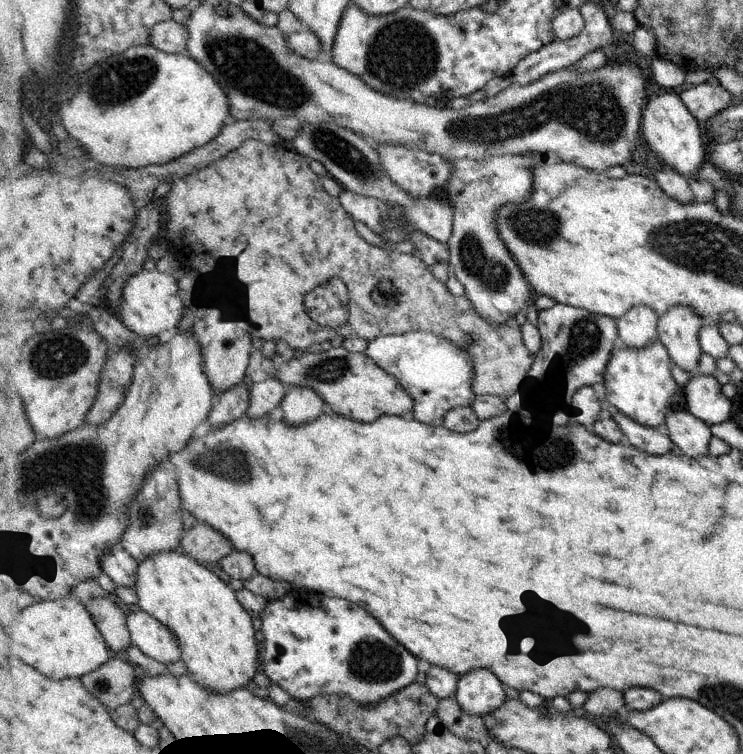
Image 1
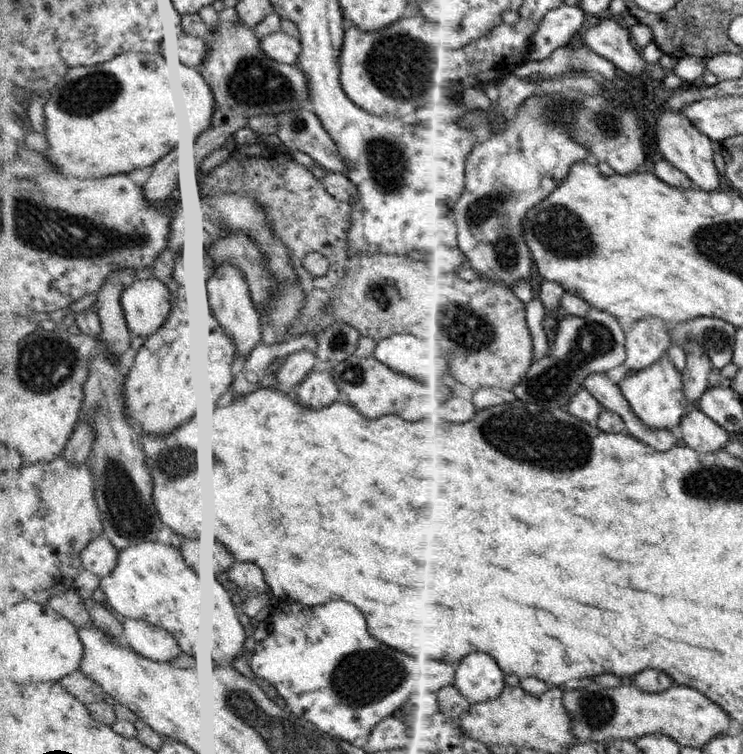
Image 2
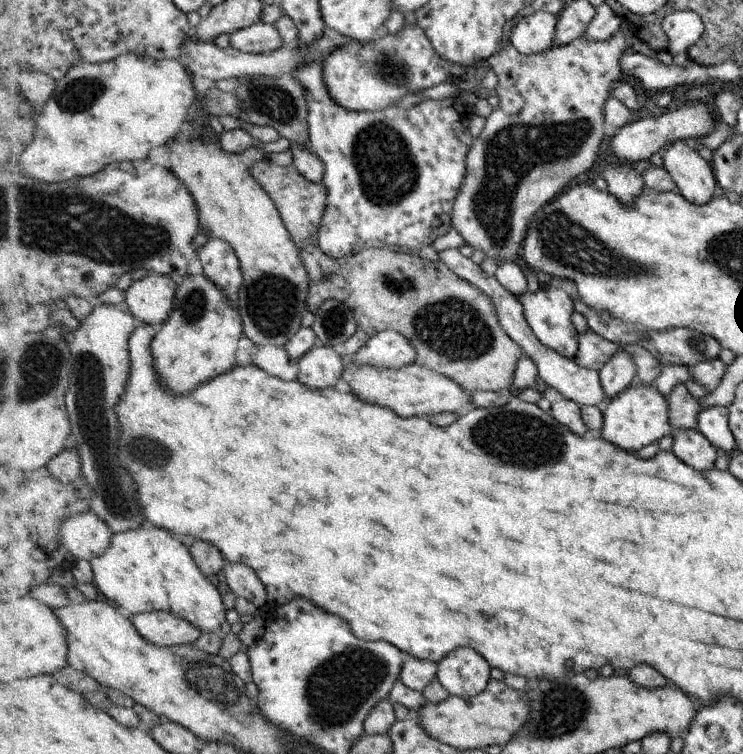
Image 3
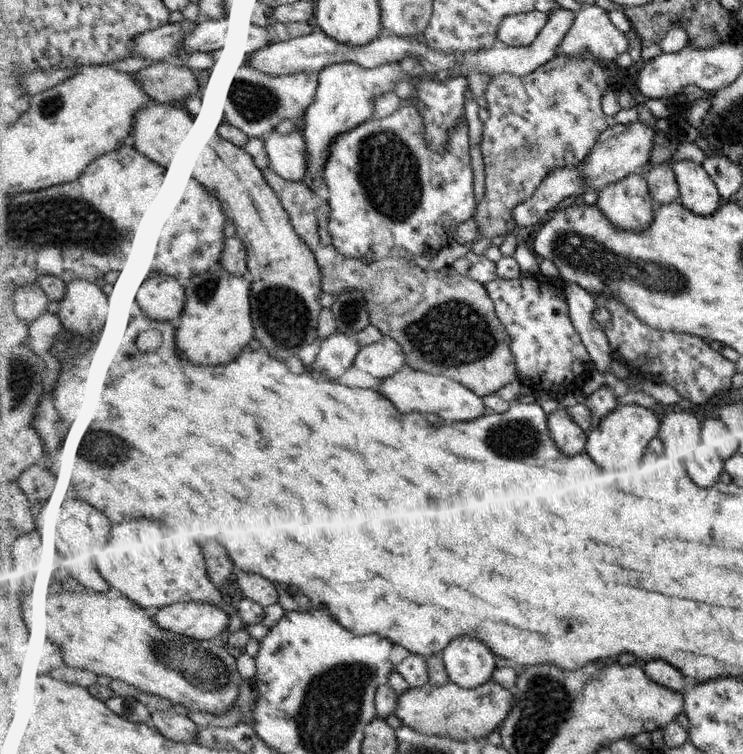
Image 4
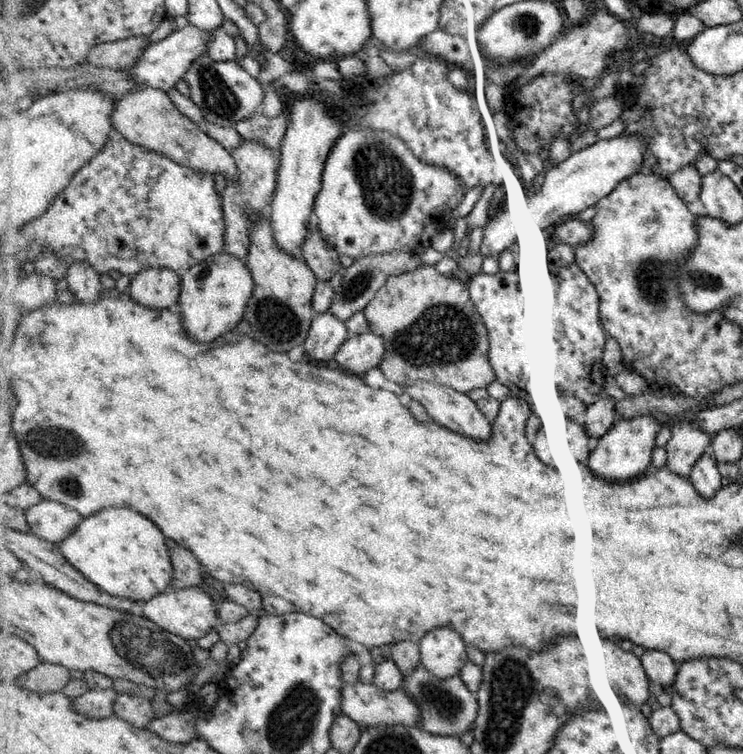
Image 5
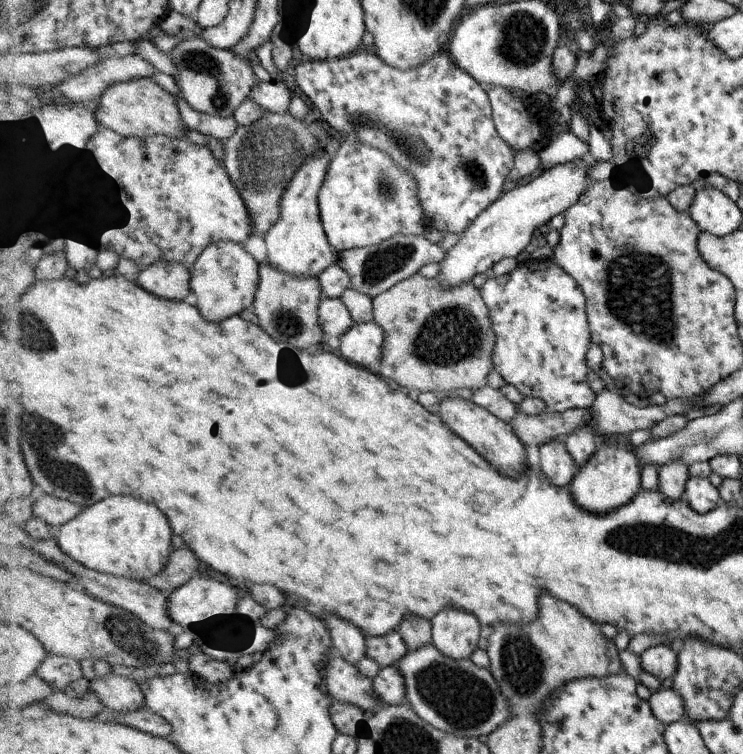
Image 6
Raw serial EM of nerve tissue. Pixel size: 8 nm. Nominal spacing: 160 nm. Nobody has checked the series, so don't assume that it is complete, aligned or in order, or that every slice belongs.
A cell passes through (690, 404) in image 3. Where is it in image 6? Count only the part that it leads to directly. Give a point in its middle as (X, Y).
(673, 476)

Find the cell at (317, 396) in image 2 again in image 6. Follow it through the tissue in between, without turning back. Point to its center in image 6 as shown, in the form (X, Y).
(336, 320)

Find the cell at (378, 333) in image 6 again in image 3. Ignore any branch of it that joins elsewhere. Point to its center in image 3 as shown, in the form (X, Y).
(389, 350)

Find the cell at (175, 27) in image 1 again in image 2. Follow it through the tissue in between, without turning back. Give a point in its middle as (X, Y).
(191, 50)

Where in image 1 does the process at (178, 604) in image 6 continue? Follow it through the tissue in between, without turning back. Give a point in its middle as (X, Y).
(151, 635)

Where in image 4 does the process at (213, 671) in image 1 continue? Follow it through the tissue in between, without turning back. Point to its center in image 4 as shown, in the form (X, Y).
(155, 562)

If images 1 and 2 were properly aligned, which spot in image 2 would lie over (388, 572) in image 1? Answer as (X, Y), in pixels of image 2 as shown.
(394, 576)

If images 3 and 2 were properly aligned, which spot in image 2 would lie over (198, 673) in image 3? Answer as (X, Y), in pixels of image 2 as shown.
(192, 678)

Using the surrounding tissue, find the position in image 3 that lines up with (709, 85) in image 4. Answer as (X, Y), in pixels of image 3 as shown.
(711, 83)

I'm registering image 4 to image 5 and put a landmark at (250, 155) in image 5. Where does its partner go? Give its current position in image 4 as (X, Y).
(265, 156)

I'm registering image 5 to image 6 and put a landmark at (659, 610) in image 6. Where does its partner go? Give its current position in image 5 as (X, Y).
(663, 609)

